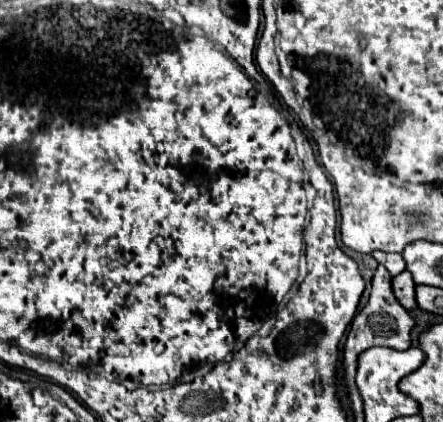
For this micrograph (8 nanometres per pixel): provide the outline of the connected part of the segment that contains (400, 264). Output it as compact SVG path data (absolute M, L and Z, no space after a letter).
M372 252L372 256L378 260L378 264L384 264L388 268L388 272L392 276L398 276L400 272L406 270L406 262L402 258L402 254L394 254L394 252Z

